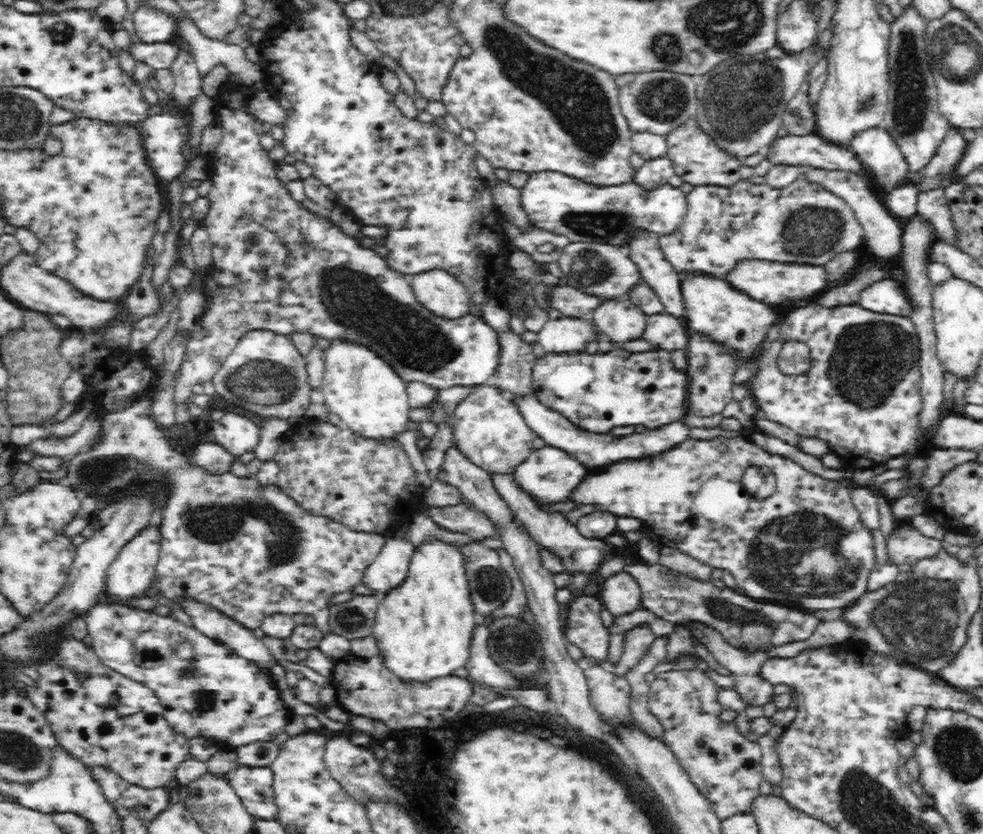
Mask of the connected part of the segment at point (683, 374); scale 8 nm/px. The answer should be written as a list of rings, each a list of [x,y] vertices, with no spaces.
[[[660,348],[646,352],[612,350],[606,354],[547,353],[534,367],[533,394],[542,404],[561,412],[574,424],[590,432],[608,432],[615,426],[637,424],[650,429],[676,422],[688,413],[689,382],[686,370],[674,367],[670,351]]]

